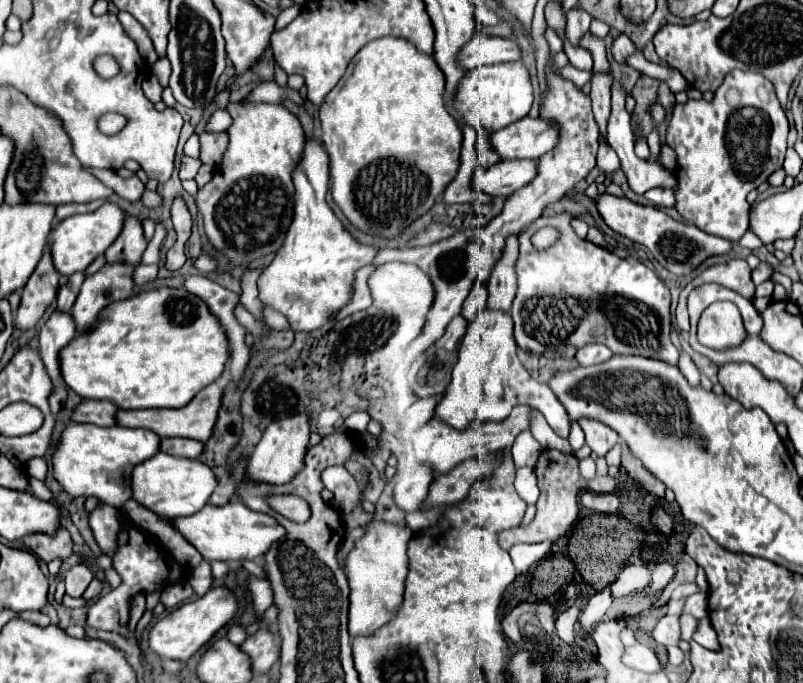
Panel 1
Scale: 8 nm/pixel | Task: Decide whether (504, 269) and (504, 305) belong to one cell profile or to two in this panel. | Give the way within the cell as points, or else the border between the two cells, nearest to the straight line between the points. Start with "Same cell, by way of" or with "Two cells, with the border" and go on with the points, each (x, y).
Same cell, by way of (509, 287)

